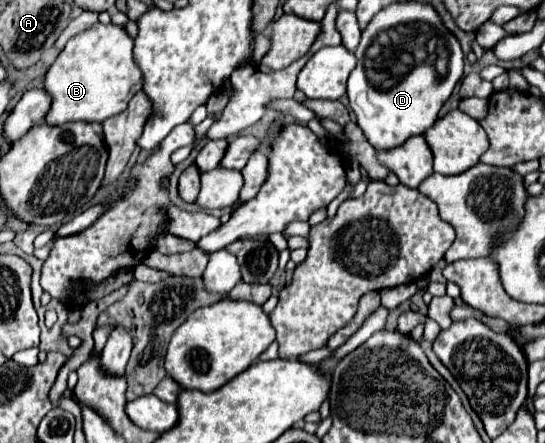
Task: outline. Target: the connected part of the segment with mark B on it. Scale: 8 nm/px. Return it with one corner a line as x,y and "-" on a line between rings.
97,23
85,33
69,39
55,63
45,73
45,91
51,97
51,107
45,117
47,125
63,125
67,121
97,121
127,109
129,99
143,85
141,71
133,61
133,39
117,25

